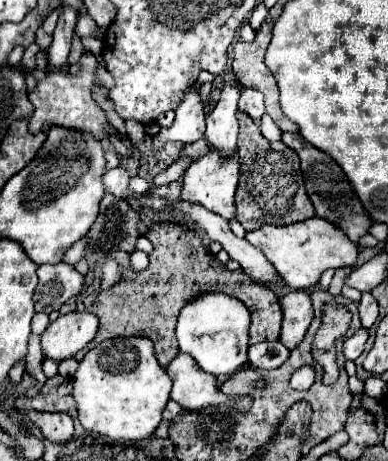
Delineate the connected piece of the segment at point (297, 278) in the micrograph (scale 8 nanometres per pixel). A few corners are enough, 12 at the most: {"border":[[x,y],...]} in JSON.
{"border":[[321,217],[245,239],[289,289],[355,265],[359,247]]}

